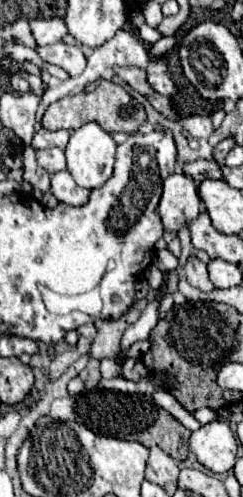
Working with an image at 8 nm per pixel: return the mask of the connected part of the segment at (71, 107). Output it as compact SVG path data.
M99 79L99 81L91 83L91 85L87 85L83 93L71 95L71 97L63 97L63 99L51 103L49 109L45 111L43 119L41 119L41 125L45 129L49 129L49 131L55 131L55 129L75 131L75 129L79 129L81 125L85 125L89 121L99 123L107 133L117 133L117 131L133 133L145 123L145 109L121 85L117 85L113 81Z

